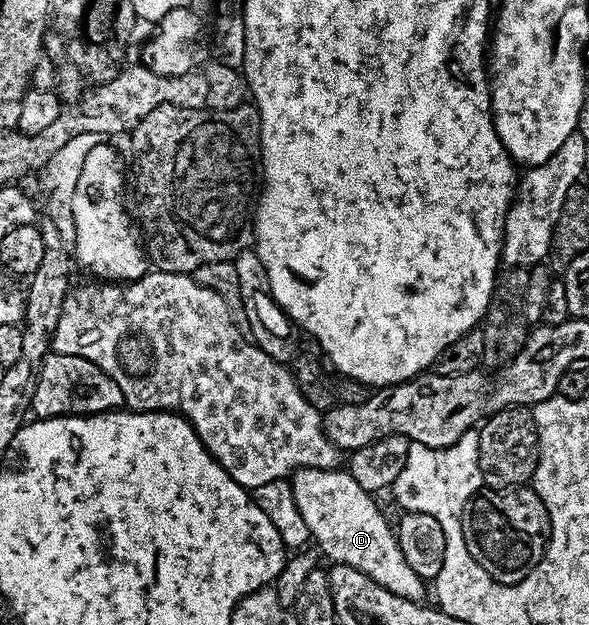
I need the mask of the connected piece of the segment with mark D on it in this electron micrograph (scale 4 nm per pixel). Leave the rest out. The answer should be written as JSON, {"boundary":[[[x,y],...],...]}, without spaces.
{"boundary":[[[301,468],[291,475],[290,485],[294,504],[298,506],[302,520],[306,520],[309,535],[314,539],[314,542],[317,542],[315,545],[318,547],[319,553],[325,559],[326,557],[329,558],[327,560],[329,563],[354,568],[358,572],[370,576],[370,580],[382,584],[382,588],[386,588],[411,602],[420,602],[423,599],[424,586],[426,586],[425,579],[420,578],[418,572],[414,572],[414,568],[410,568],[410,564],[406,564],[393,527],[391,525],[388,527],[383,512],[376,507],[376,502],[372,499],[375,497],[369,491],[361,488],[358,480],[354,480],[354,476],[350,476],[347,469]]]}

